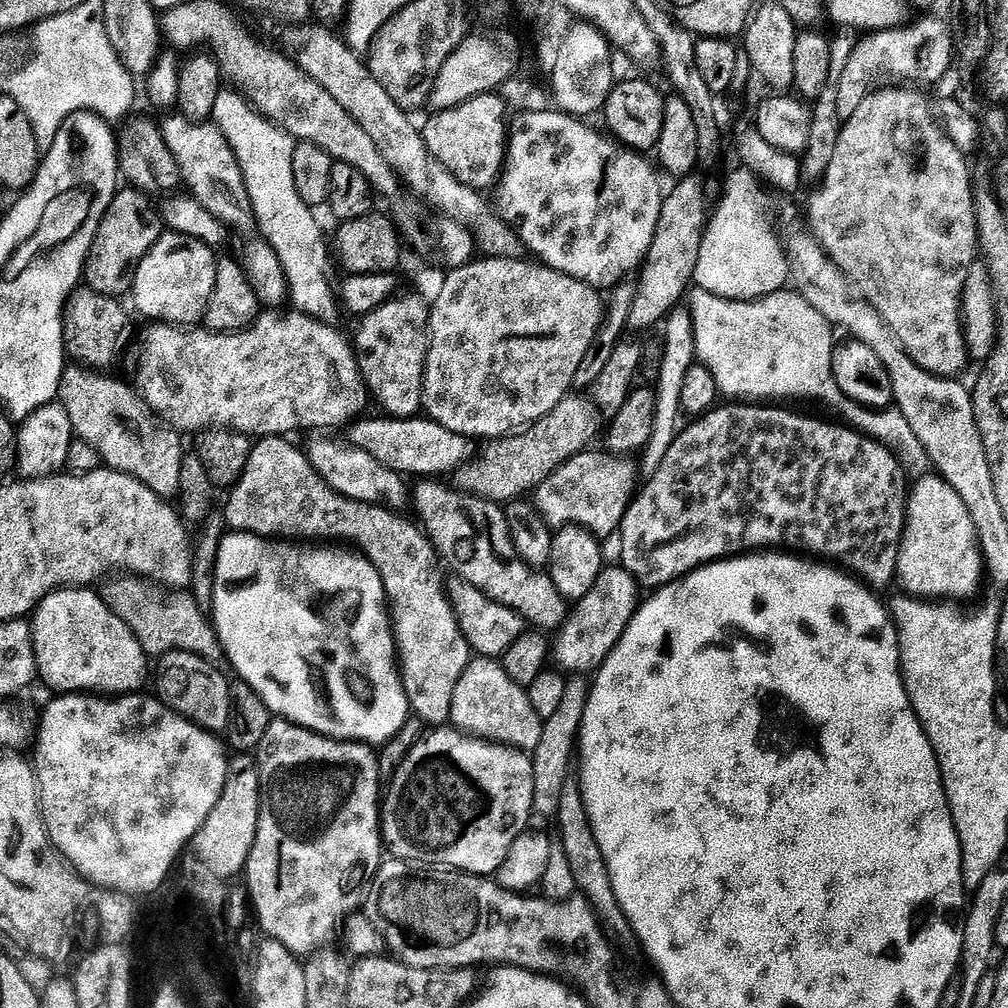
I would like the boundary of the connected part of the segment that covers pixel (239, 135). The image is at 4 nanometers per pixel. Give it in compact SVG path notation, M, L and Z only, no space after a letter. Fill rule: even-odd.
M230 88L221 89L217 93L215 104L212 107L211 119L214 125L221 131L223 137L225 137L232 154L235 154L239 159L239 164L244 168L246 184L251 194L255 197L254 204L250 208L255 218L258 232L260 228L261 234L269 243L267 244L269 249L279 258L283 281L285 285L288 284L288 294L291 302L289 305L295 311L301 312L306 316L312 316L321 322L333 319L334 296L328 282L330 252L327 243L324 241L322 230L315 216L308 208L310 207L309 203L303 200L298 192L298 185L293 170L295 150L298 147L297 140L274 125L273 122L267 120L239 91ZM306 242L314 242L312 246L316 246L316 256L310 262L310 266L312 266L312 270L320 270L320 272L312 272L312 276L308 276L308 278L312 278L312 280L308 280L308 284L306 284Z

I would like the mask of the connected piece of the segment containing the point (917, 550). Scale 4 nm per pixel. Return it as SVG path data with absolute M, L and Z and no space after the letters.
M931 474L932 476L924 476L916 485L911 485L910 491L906 496L906 519L904 522L904 536L900 540L900 553L896 559L895 579L900 580L900 584L905 593L911 594L916 598L956 598L952 596L960 596L967 588L972 588L982 578L982 557L978 547L974 522L971 521L970 514L967 512L966 506L962 502L962 498L951 488L950 485L939 474Z

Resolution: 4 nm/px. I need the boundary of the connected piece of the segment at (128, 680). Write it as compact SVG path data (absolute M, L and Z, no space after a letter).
M69 587L61 588L55 592L51 592L49 596L44 597L40 601L34 615L30 620L30 627L32 630L32 651L36 653L36 670L39 679L44 679L44 684L48 688L53 688L53 693L56 694L132 694L137 691L136 688L144 680L144 675L148 672L149 657L139 642L136 636L128 628L127 623L108 608L105 603L105 597L99 592L94 592L91 587Z

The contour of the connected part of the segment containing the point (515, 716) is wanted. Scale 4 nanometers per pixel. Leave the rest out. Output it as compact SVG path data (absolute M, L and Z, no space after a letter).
M469 659L462 678L458 678L458 686L454 686L452 699L451 723L458 726L460 732L471 734L484 742L496 742L501 739L499 736L510 735L512 728L533 723L533 720L527 691L507 678L499 659Z

